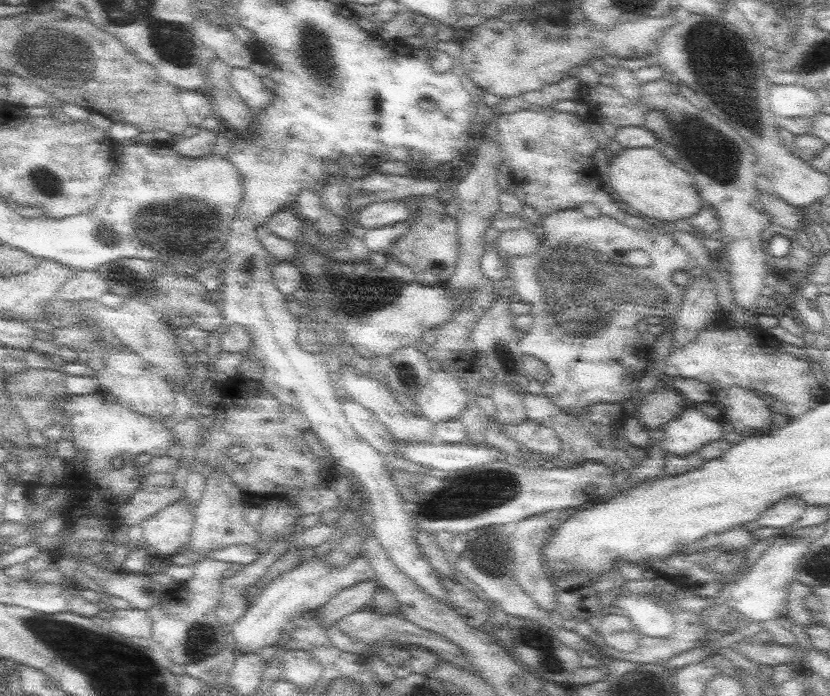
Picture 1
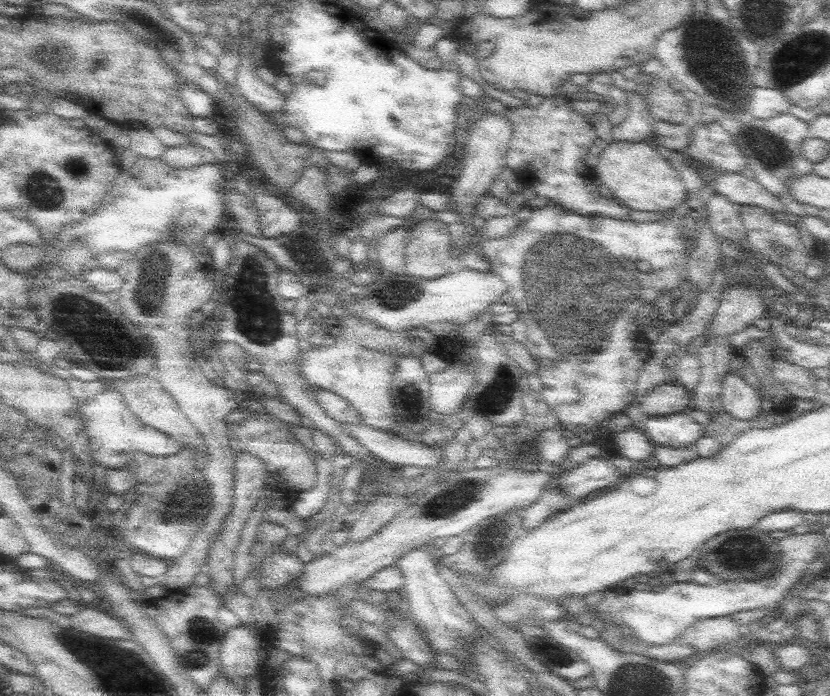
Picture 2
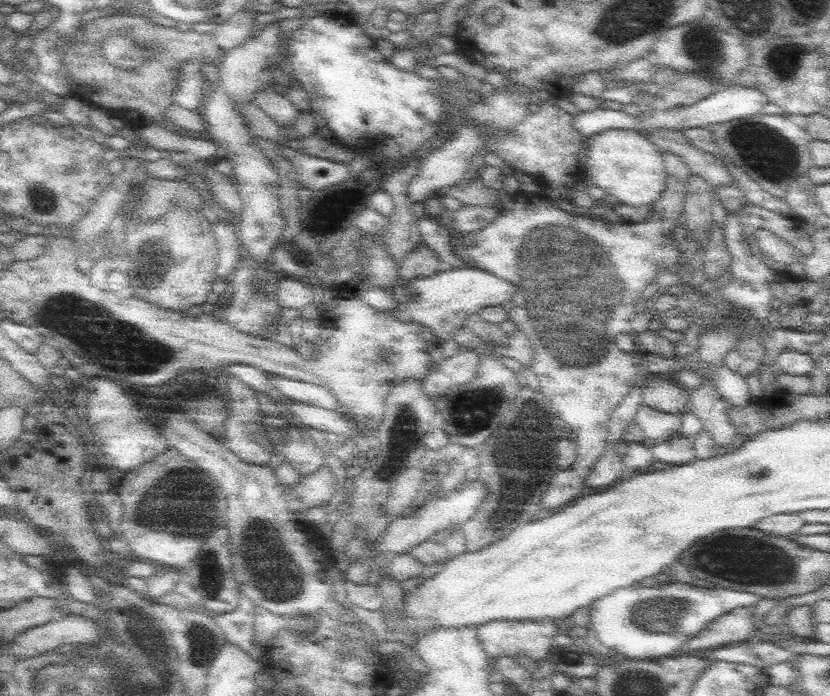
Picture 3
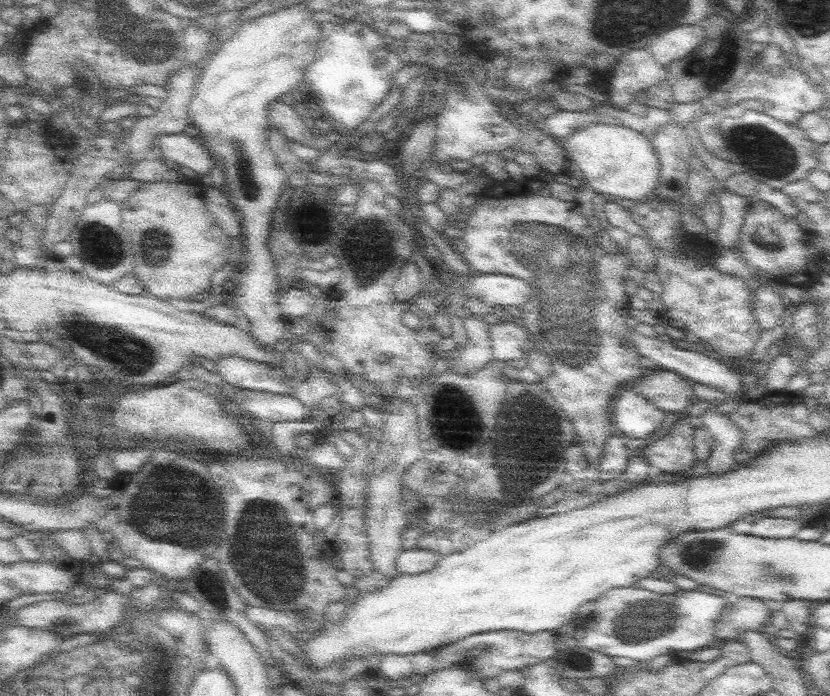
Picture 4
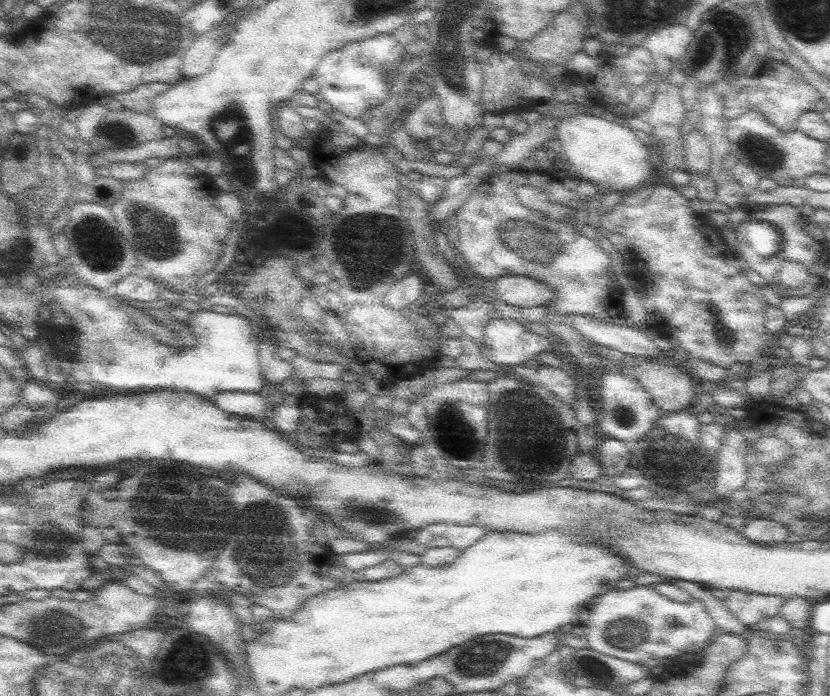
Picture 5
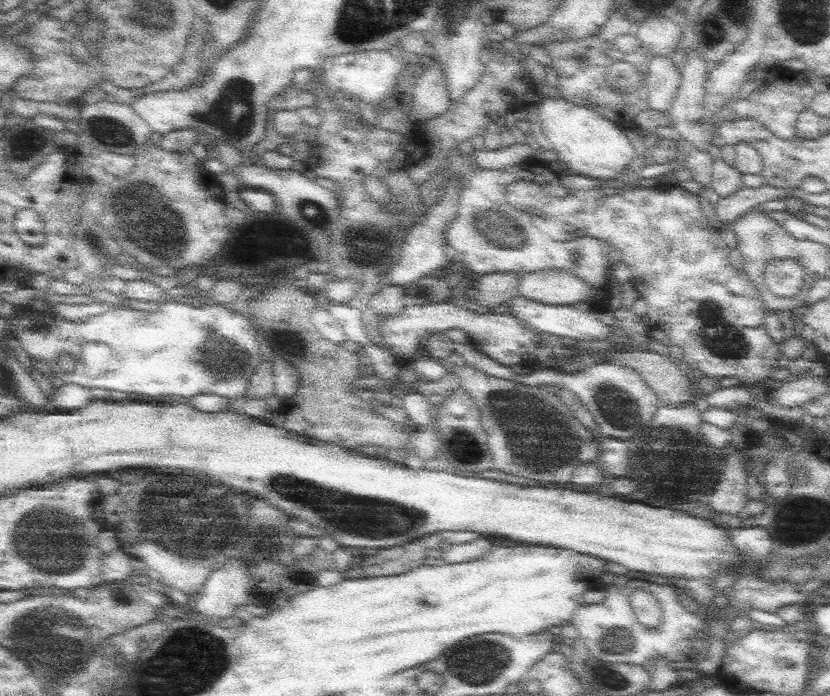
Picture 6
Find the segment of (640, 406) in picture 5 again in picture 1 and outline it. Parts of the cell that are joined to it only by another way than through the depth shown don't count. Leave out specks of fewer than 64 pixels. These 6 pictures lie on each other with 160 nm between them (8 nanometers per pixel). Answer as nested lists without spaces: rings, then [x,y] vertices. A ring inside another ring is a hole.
[[[690,405],[660,430],[656,439],[667,454],[687,456],[725,435],[720,418],[713,419],[702,412],[699,405]]]

